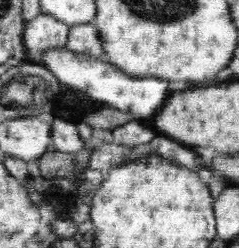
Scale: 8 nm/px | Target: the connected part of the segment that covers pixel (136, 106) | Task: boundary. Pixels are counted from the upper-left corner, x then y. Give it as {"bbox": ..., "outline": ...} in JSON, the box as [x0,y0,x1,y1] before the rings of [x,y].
{"bbox":[43,48,171,118],"outline":[[[63,48],[49,52],[43,66],[49,69],[59,82],[69,84],[69,86],[77,86],[82,92],[89,94],[93,100],[99,100],[99,102],[103,100],[105,104],[109,104],[117,110],[131,112],[135,118],[153,118],[165,106],[167,98],[171,96],[171,88],[169,88],[167,80],[129,78],[125,72],[118,70],[101,58],[72,56]]]}

